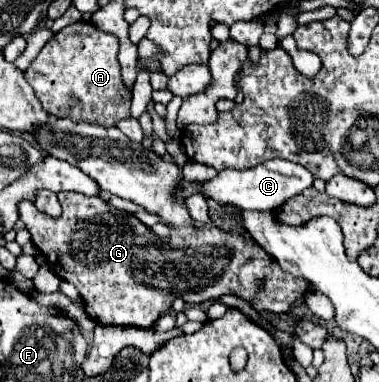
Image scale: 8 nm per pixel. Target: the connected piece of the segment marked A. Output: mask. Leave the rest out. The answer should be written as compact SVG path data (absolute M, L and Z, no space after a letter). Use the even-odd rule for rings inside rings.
M81 20L65 26L49 38L49 42L27 68L25 80L35 90L35 96L47 114L55 118L71 118L75 122L115 126L115 122L129 118L131 100L131 92L123 86L121 80L117 50L117 36Z

